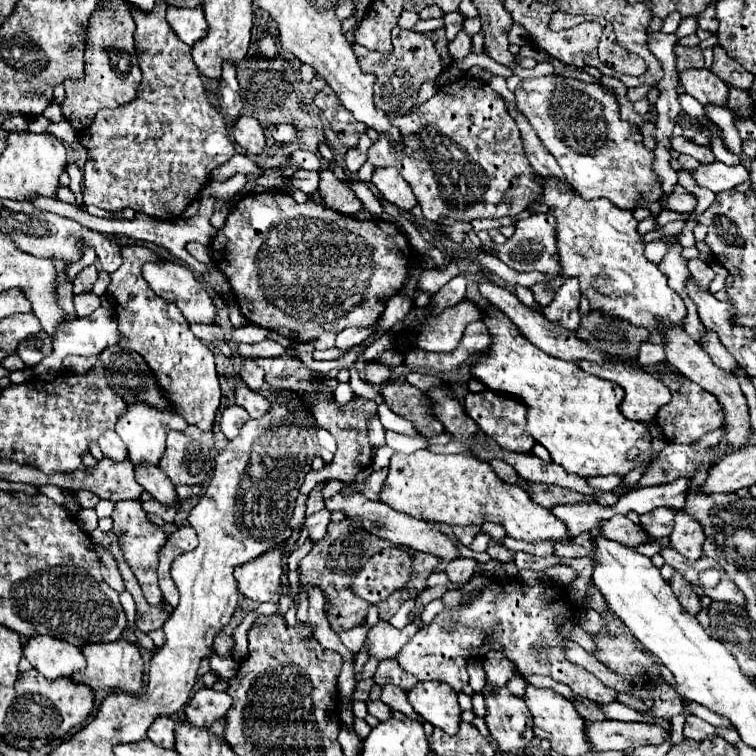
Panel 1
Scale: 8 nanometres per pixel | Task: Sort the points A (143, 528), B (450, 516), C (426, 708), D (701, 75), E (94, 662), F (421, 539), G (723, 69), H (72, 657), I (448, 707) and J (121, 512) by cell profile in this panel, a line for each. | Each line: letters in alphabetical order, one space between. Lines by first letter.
A J
B
C I
D
E
F
G
H

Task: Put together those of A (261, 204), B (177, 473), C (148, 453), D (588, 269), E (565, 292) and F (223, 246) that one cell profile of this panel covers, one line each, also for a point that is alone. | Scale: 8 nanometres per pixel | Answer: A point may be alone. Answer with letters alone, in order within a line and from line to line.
A F
B
C
D
E

